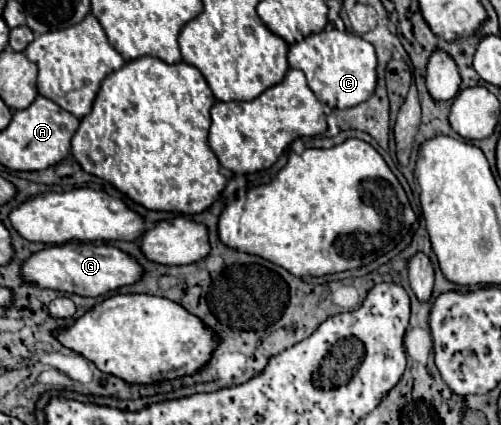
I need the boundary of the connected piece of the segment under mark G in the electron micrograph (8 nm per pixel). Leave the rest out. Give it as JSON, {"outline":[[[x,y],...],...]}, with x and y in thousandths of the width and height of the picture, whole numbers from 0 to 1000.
{"outline":[[[138,569],[122,579],[98,579],[66,598],[46,621],[46,654],[54,664],[78,668],[82,678],[106,678],[158,696],[206,696],[246,673],[261,673],[281,659],[285,626],[261,607],[253,593],[218,579],[218,574],[182,574],[182,569]]]}

